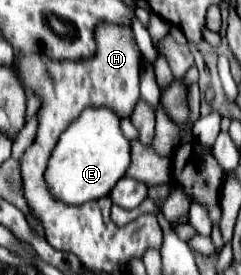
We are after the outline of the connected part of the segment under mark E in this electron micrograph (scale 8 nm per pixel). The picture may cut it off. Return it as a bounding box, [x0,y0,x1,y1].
[44,108,130,206]

